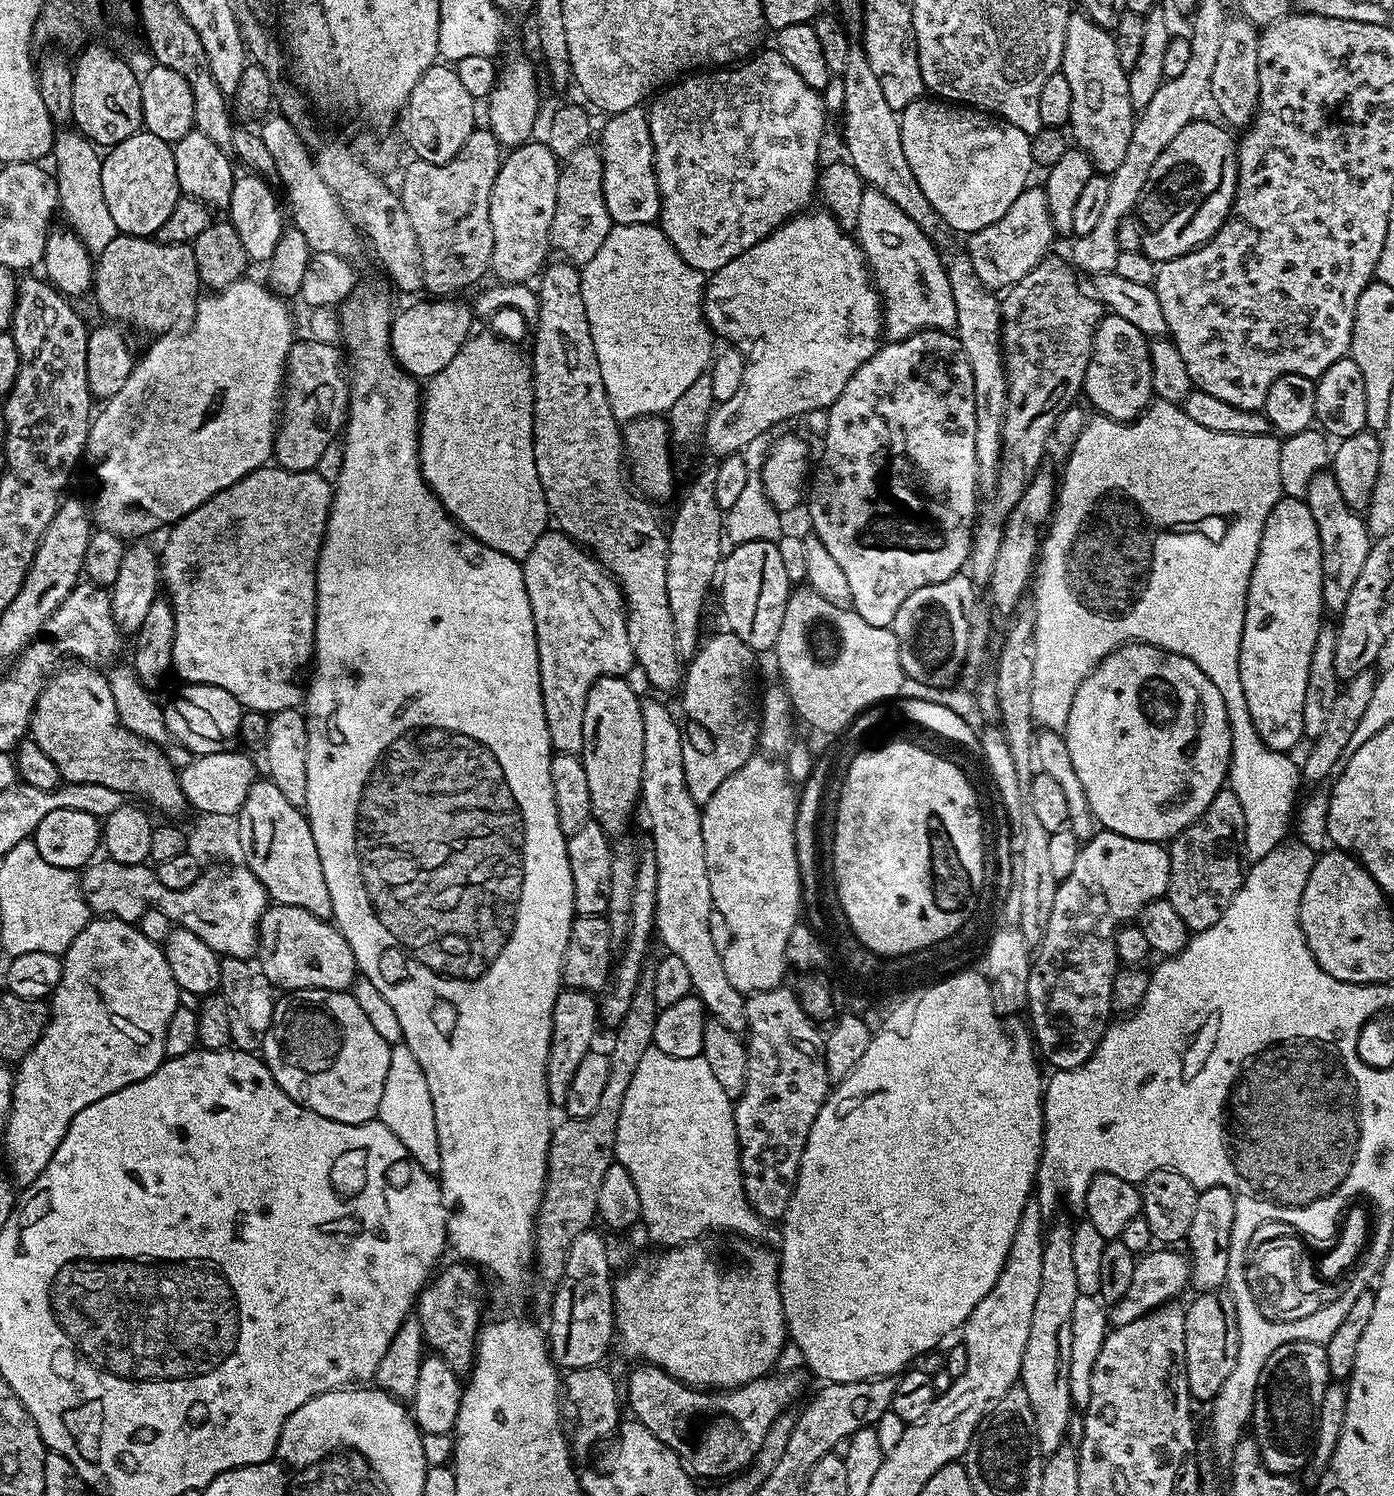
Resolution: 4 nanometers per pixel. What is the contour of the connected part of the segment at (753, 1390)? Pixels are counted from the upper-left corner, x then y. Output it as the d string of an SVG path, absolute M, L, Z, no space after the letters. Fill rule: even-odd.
M643 1362L635 1365L636 1369L628 1376L628 1392L626 1388L626 1408L631 1415L658 1442L670 1446L674 1454L678 1454L684 1461L693 1477L720 1476L719 1478L731 1478L744 1471L753 1460L756 1459L758 1450L762 1446L764 1436L770 1430L774 1418L781 1416L784 1411L793 1407L792 1403L804 1392L805 1373L800 1370L788 1370L784 1376L769 1374L743 1384L740 1388L729 1390L701 1390L684 1384L681 1380L675 1380L670 1374L666 1374L660 1368L654 1368Z

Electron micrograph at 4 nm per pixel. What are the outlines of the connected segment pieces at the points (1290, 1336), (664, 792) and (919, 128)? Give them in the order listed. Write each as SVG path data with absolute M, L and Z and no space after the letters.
M1239 1276L1231 1277L1230 1295L1232 1301L1236 1303L1240 1349L1238 1358L1234 1362L1234 1370L1230 1370L1230 1378L1226 1378L1222 1390L1218 1390L1216 1399L1210 1404L1210 1408L1212 1408L1212 1440L1216 1443L1218 1451L1224 1452L1224 1454L1231 1453L1245 1433L1246 1425L1250 1420L1252 1403L1256 1397L1258 1378L1262 1374L1262 1366L1266 1366L1266 1358L1270 1358L1270 1354L1286 1342L1327 1344L1330 1334L1334 1334L1334 1330L1338 1330L1342 1318L1346 1318L1346 1313L1350 1311L1350 1306L1354 1303L1354 1298L1358 1298L1360 1291L1359 1287L1355 1288L1343 1296L1339 1303L1332 1304L1332 1308L1325 1308L1325 1312L1317 1313L1317 1316L1309 1317L1308 1320L1301 1320L1300 1324L1269 1325L1266 1320L1261 1320L1261 1316L1256 1312L1256 1305L1249 1300L1248 1288L1244 1288L1244 1281Z
M641 699L642 710L642 812L648 815L650 835L654 850L657 852L658 884L655 918L655 935L665 944L667 951L673 956L682 958L686 971L690 973L690 982L695 995L704 1004L707 1015L730 1030L743 1033L748 1026L745 993L734 990L730 986L730 978L726 978L724 957L710 939L710 914L712 913L712 895L710 894L710 878L706 874L706 850L702 846L702 822L700 821L701 805L696 804L686 786L683 773L682 728L677 717L660 700Z
M921 98L910 102L910 106L899 113L899 118L902 154L906 154L906 162L910 162L910 170L914 170L914 178L918 186L922 186L922 194L926 194L926 202L934 206L941 221L953 233L971 234L998 222L998 218L1014 206L1014 198L1029 187L1028 175L1034 172L1030 154L1032 138L1009 120L939 98Z

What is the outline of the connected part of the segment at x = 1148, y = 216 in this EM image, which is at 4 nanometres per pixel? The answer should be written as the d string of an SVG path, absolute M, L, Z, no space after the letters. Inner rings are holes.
M1194 118L1186 126L1182 126L1182 130L1178 130L1174 142L1170 142L1170 146L1166 146L1166 150L1158 158L1158 162L1154 162L1154 170L1150 170L1144 195L1140 197L1138 219L1144 226L1142 251L1153 262L1184 256L1211 240L1216 231L1223 226L1228 211L1232 209L1232 199L1236 197L1236 183L1240 169L1237 137L1235 135L1232 137L1233 133L1215 119L1214 121L1200 119Z

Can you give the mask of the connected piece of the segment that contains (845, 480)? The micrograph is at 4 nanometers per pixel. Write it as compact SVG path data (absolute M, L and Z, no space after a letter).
M929 330L916 332L904 340L893 340L876 349L873 356L846 382L842 394L827 409L828 429L824 432L824 453L820 456L820 465L815 465L814 475L810 480L810 491L806 496L808 516L812 519L811 531L826 546L830 558L842 566L846 573L846 582L850 582L851 607L857 614L866 618L870 626L891 628L894 618L901 608L902 602L914 594L922 586L930 586L934 582L946 582L946 578L957 575L960 568L969 563L972 551L972 534L974 521L978 516L976 504L976 451L974 450L974 430L976 429L976 402L974 374L971 373L967 354L956 334L948 330Z

